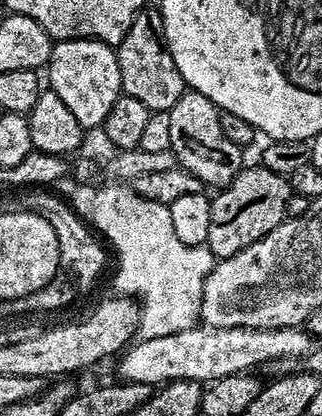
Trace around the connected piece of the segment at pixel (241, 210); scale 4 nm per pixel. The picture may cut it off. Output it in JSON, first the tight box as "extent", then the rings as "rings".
{"extent":[206,165,293,259],"rings":[[[263,165],[241,169],[240,175],[212,198],[210,236],[206,245],[213,259],[234,256],[278,228],[285,221],[288,200],[293,193],[287,177],[268,171]]]}

